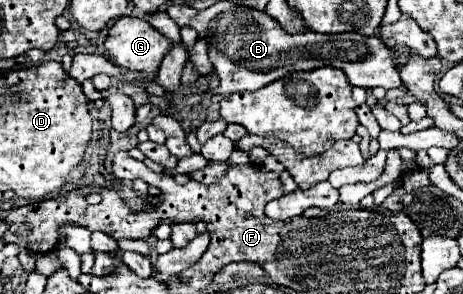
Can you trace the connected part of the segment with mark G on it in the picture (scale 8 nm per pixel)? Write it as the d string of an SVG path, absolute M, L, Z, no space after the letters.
M120 16L110 28L104 42L104 48L108 50L108 58L132 72L140 72L142 78L148 78L148 74L158 70L158 64L162 62L164 54L170 48L170 40L162 36L154 26L150 26L148 20L134 18L134 16Z

